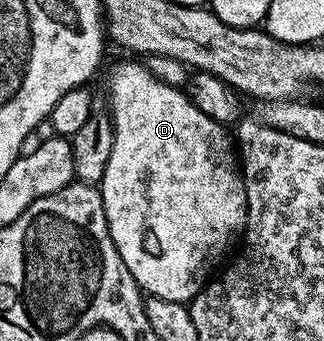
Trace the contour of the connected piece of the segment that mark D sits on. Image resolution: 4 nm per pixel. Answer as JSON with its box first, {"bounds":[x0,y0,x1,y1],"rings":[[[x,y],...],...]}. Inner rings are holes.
{"bounds":[99,62,248,304],"rings":[[[143,62],[120,63],[112,71],[108,79],[108,103],[112,106],[110,116],[115,131],[115,147],[110,153],[109,165],[105,170],[103,179],[99,182],[100,196],[104,199],[106,209],[106,221],[110,229],[110,237],[134,281],[139,285],[141,292],[147,293],[154,299],[165,299],[175,303],[191,304],[192,298],[199,291],[204,290],[209,282],[211,267],[219,268],[225,262],[224,254],[232,242],[237,242],[238,237],[243,236],[245,226],[248,222],[248,198],[244,192],[244,176],[238,166],[238,151],[234,146],[234,139],[228,135],[225,124],[215,123],[195,102],[192,103],[184,96],[185,92],[178,87],[172,87],[163,83],[159,77],[154,76],[147,70]]]}

